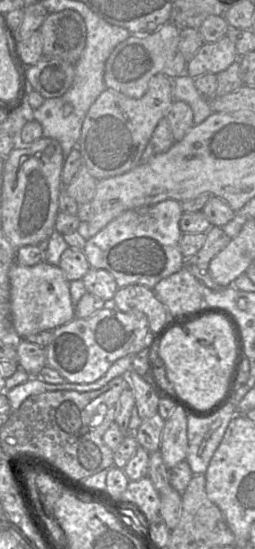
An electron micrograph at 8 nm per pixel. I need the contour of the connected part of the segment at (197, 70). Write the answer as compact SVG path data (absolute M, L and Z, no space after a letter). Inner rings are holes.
M226 36L216 42L204 43L187 62L187 75L197 78L204 74L218 74L233 64L239 55L234 43Z

